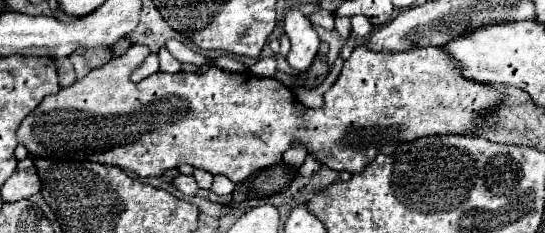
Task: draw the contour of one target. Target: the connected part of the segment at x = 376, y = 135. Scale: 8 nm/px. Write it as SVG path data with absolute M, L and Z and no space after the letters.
M135 43L131 45L131 49L119 57L119 59L111 59L109 63L105 63L103 67L97 67L93 71L89 71L83 79L75 81L71 87L65 87L61 89L57 95L49 95L45 97L35 111L31 111L25 121L21 123L19 127L19 143L23 143L29 153L33 157L45 157L45 159L75 159L75 161L93 161L93 163L105 163L105 165L113 165L113 167L121 167L121 169L129 169L133 173L137 173L139 177L159 177L161 173L165 173L167 169L173 169L181 163L189 163L193 167L199 167L199 169L205 169L213 175L225 175L229 177L233 183L241 183L243 179L247 179L253 171L259 171L259 169L265 169L265 167L271 167L271 165L277 165L285 153L285 149L293 143L293 141L301 141L307 145L307 149L317 157L319 163L327 165L329 169L335 169L335 171L349 171L349 173L359 173L363 171L371 159L375 159L375 155L379 153L393 153L393 149L399 145L399 143L405 143L405 141L413 141L417 137L427 137L427 135L445 135L445 133L457 133L457 135L463 135L467 127L471 127L479 117L485 115L485 107L489 107L489 101L499 101L501 95L493 89L489 89L487 85L483 83L473 83L469 79L461 79L461 75L457 75L457 65L445 55L445 51L439 51L437 47L415 47L415 49L409 49L409 51L371 51L367 49L365 45L363 47L355 47L351 57L345 61L343 65L343 71L337 79L337 83L327 91L325 95L325 105L321 109L307 109L305 105L301 105L295 95L291 93L289 87L279 83L277 79L271 79L271 77L253 77L247 73L241 75L241 73L227 73L227 71L221 71L217 67L213 67L211 71L207 73L185 73L185 71L179 71L179 73L163 73L163 71L157 71L153 75L149 75L147 79L143 79L141 83L133 83L129 81L129 73L135 70L145 58L151 53L147 45L143 43Z

